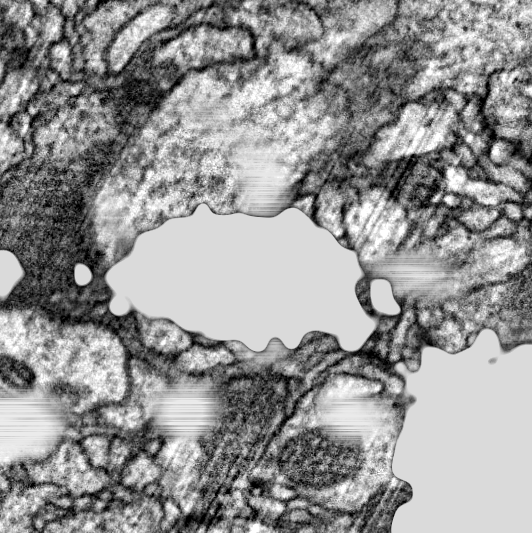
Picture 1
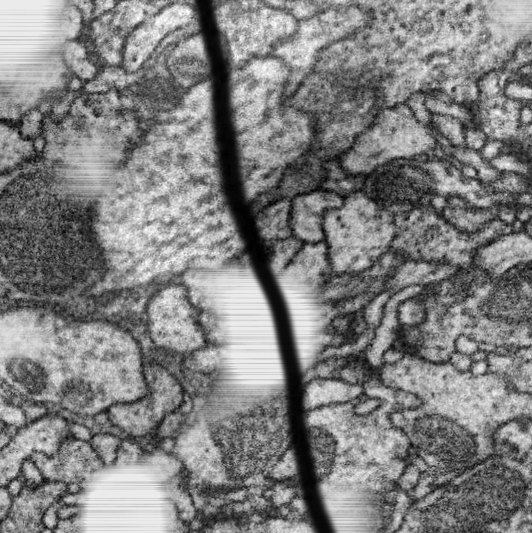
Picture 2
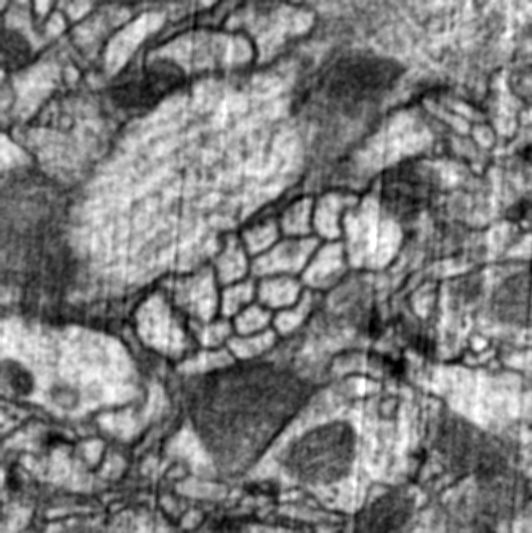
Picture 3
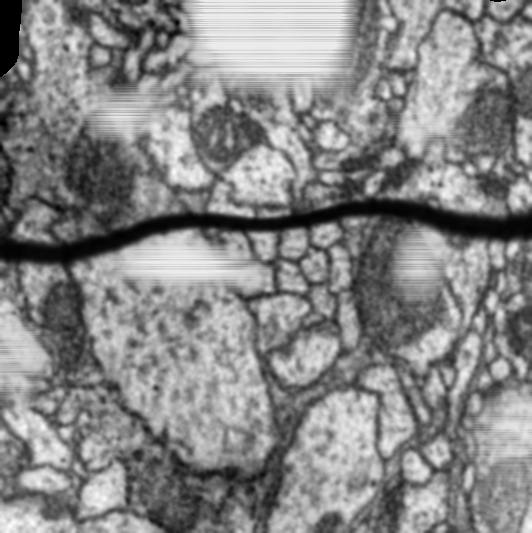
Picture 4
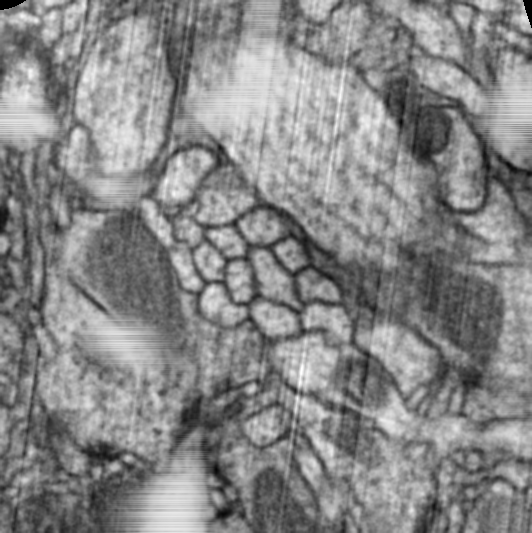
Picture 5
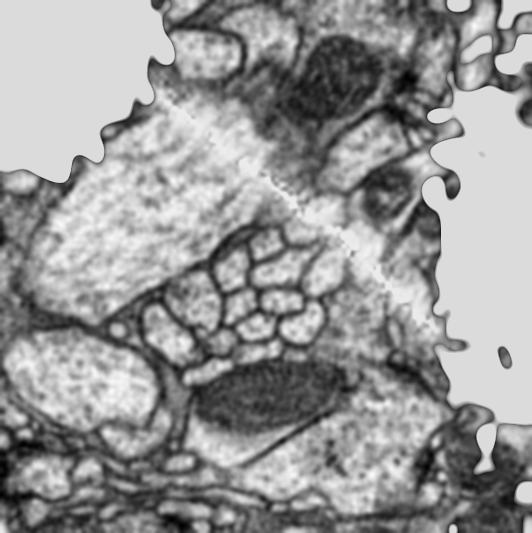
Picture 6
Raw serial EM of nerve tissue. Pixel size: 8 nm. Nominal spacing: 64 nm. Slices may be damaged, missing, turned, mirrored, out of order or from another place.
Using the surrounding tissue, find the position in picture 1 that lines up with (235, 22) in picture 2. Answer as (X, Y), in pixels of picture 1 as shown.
(259, 18)

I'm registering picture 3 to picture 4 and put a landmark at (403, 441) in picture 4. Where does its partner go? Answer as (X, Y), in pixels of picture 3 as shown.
(109, 438)

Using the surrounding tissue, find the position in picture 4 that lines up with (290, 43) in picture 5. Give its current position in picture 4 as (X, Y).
(158, 453)

